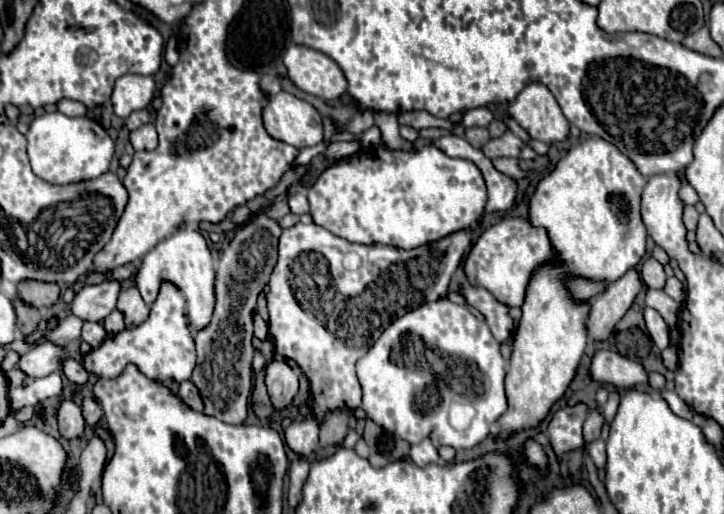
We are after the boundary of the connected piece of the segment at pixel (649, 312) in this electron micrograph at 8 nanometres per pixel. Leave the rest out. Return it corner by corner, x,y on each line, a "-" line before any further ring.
645,308
643,310
643,316
645,316
645,324
647,324
647,330
649,330
649,336
651,340
657,344
659,350
667,348
669,346
669,334
667,334
667,324
665,320
659,316
657,310
653,308

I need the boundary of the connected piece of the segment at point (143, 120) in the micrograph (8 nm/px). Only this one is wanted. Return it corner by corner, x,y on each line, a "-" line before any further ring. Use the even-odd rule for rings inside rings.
137,110
137,112
133,112
133,114
127,116
125,126
127,126
129,130
135,130
135,128
147,124
147,122
149,122
149,112
147,112
147,110

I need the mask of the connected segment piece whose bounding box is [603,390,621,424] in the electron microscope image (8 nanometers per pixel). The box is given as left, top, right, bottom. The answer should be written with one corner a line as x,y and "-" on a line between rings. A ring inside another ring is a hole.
613,390
613,392
609,392
609,400
607,400
607,404
603,406
603,416
605,416
605,420
607,420
607,424
611,424
611,420
615,418
615,414
617,414
617,406
619,406
619,394

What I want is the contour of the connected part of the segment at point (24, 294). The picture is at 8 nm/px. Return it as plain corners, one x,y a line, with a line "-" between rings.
25,280
17,284
17,298
35,308
51,308
59,300
59,286
35,280

